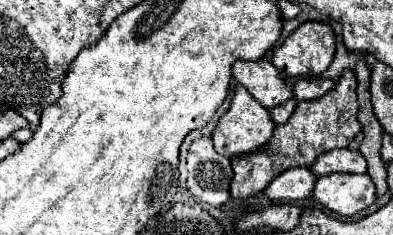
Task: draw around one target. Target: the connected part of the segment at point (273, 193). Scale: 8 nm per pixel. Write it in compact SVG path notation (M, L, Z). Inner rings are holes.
M292 168L276 176L264 190L264 196L272 202L304 200L310 198L314 182L316 174L312 174L308 168Z

